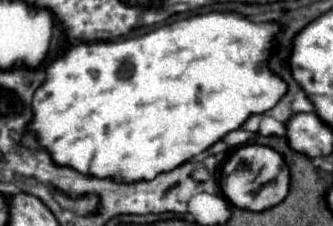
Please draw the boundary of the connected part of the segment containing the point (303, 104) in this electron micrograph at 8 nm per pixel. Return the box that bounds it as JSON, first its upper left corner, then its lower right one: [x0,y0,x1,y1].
[293,92,315,112]

